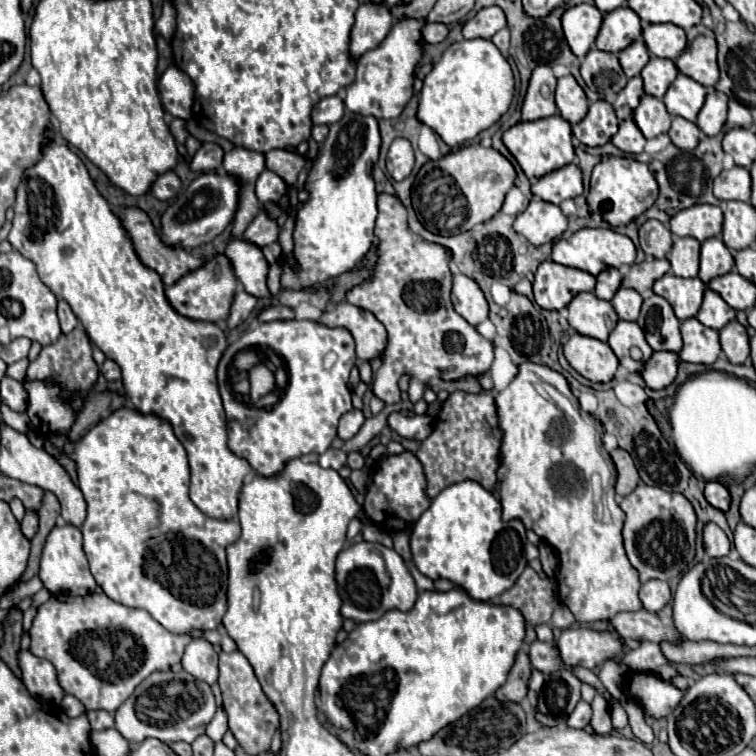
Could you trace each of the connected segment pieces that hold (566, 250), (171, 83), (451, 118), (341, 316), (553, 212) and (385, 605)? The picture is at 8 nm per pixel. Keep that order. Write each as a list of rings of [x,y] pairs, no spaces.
[[[580,229],[568,239],[558,239],[552,245],[552,261],[566,265],[566,267],[576,267],[582,271],[588,271],[590,275],[598,275],[604,267],[622,267],[622,265],[632,265],[636,259],[636,247],[634,243],[626,237],[620,235],[612,229]]]
[[[168,67],[160,77],[160,99],[164,109],[176,119],[190,119],[192,117],[192,103],[194,103],[194,83],[182,69]]]
[[[464,39],[452,43],[426,75],[416,117],[436,131],[448,147],[456,147],[494,125],[508,111],[512,95],[512,69],[494,43],[490,39]]]
[[[340,303],[338,307],[326,311],[322,315],[324,325],[330,327],[344,327],[350,331],[356,343],[356,355],[362,361],[372,361],[376,357],[382,357],[386,349],[386,329],[384,325],[364,309],[358,309],[350,303]]]
[[[534,197],[526,211],[514,221],[514,231],[524,235],[532,245],[544,245],[556,241],[568,227],[568,219],[558,205]]]
[[[356,543],[344,549],[336,559],[336,581],[338,593],[342,597],[342,617],[354,619],[358,623],[376,621],[390,609],[410,611],[418,599],[418,589],[408,573],[402,557],[380,543]]]

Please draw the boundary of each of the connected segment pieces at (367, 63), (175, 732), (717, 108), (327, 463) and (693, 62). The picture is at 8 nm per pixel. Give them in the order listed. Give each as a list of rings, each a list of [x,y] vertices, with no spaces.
[[[394,27],[376,49],[360,57],[356,63],[356,79],[346,87],[346,109],[360,115],[372,115],[376,119],[398,117],[412,97],[412,73],[422,57],[420,41],[420,27]]]
[[[152,673],[138,685],[138,689],[118,707],[114,713],[116,729],[132,743],[142,743],[148,737],[170,741],[192,743],[196,737],[206,733],[206,725],[216,713],[214,693],[206,681],[194,679],[190,673]]]
[[[708,89],[706,101],[696,119],[698,129],[704,135],[718,135],[726,121],[726,107],[728,107],[728,97],[724,93]]]
[[[328,449],[326,453],[320,455],[318,463],[326,469],[336,469],[338,471],[342,465],[346,465],[346,453],[340,451],[340,449]]]
[[[694,25],[688,29],[688,43],[684,53],[674,61],[678,71],[692,77],[704,87],[712,87],[718,81],[718,65],[716,65],[716,35],[712,29]]]

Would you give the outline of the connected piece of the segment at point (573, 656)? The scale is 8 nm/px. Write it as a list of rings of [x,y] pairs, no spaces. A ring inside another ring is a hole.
[[[584,627],[564,629],[554,645],[558,649],[562,665],[568,669],[574,669],[578,665],[594,669],[622,649],[622,641],[616,633],[598,633]]]

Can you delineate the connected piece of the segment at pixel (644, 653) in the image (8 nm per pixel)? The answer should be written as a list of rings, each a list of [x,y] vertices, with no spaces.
[[[640,641],[636,651],[630,651],[624,657],[624,665],[628,671],[654,671],[660,665],[666,665],[666,657],[660,653],[660,647],[650,641]]]

